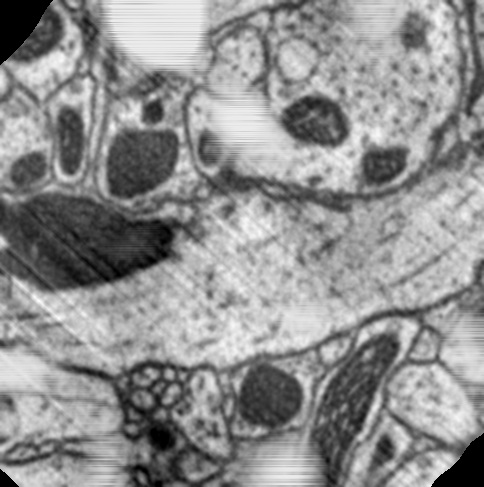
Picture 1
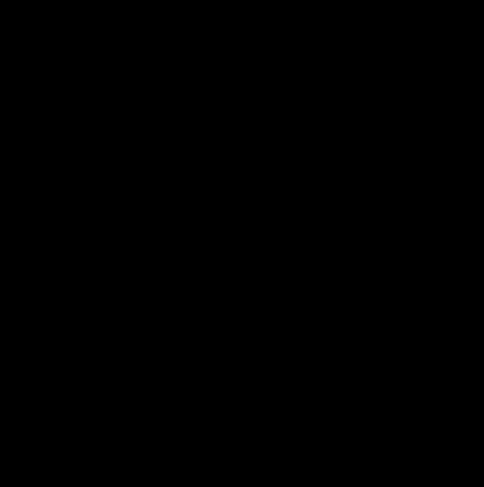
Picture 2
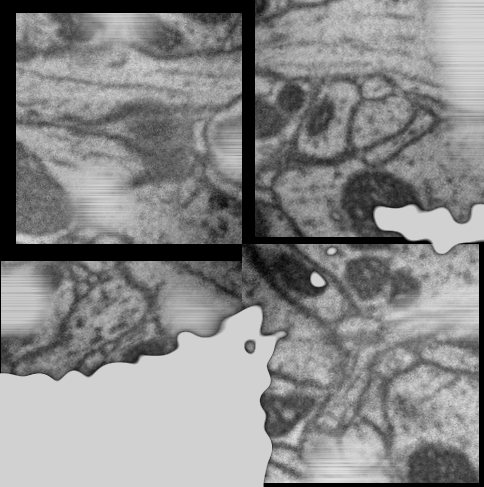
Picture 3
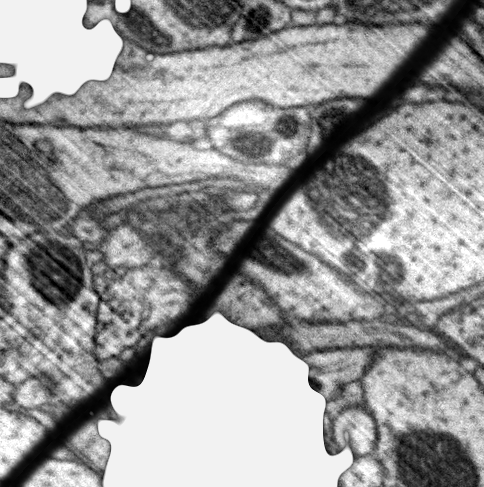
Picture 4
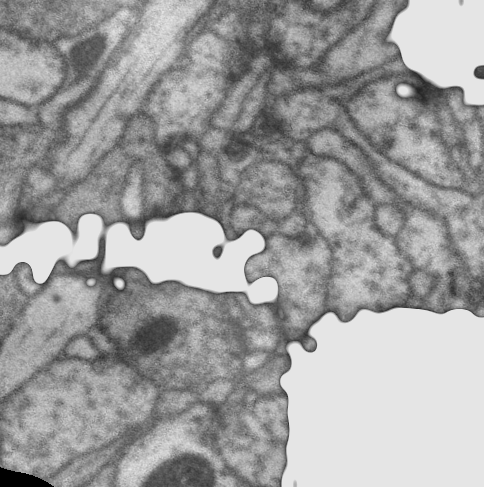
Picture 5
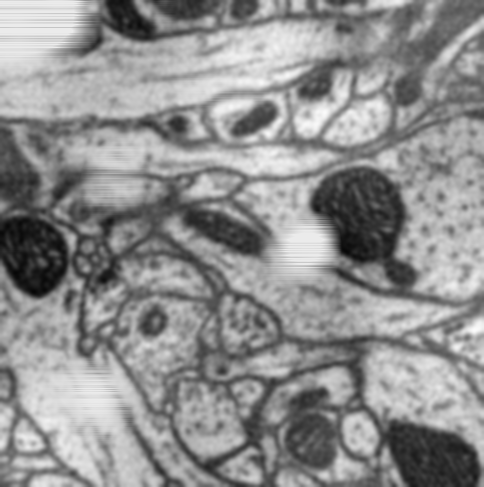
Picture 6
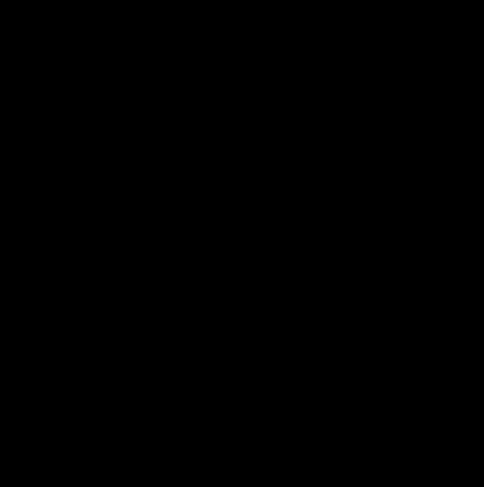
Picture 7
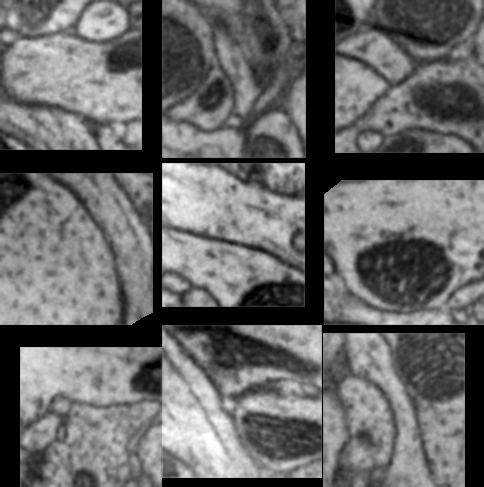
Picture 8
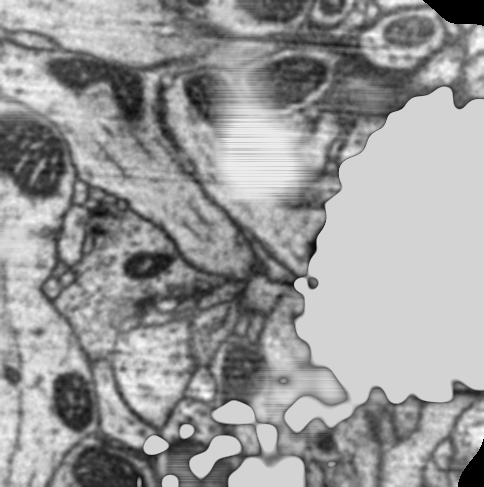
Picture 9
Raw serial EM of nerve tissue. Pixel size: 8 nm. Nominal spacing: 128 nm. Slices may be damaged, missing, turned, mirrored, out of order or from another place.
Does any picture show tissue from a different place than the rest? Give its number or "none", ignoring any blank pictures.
5

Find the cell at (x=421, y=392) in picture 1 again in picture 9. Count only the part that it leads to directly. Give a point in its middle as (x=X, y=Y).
(x=154, y=366)

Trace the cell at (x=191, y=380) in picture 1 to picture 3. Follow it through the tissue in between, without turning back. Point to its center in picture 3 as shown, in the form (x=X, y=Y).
(x=111, y=309)

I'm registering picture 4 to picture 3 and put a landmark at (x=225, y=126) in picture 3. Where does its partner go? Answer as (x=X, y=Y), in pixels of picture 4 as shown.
(x=225, y=127)

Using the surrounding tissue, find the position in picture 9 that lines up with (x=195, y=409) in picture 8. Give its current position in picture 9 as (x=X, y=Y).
(x=163, y=51)

